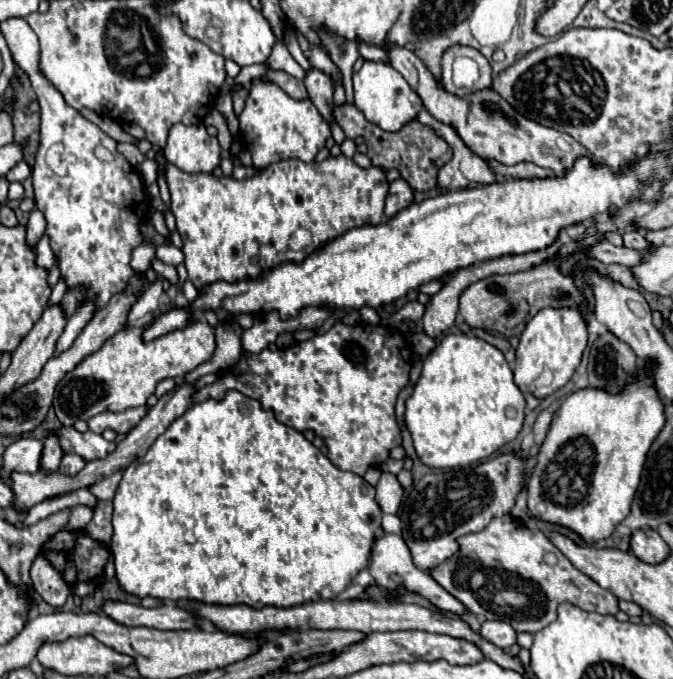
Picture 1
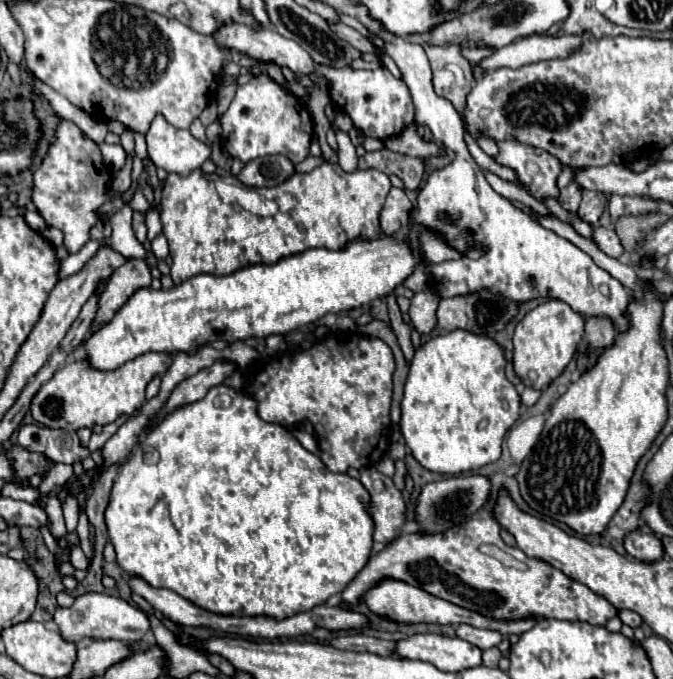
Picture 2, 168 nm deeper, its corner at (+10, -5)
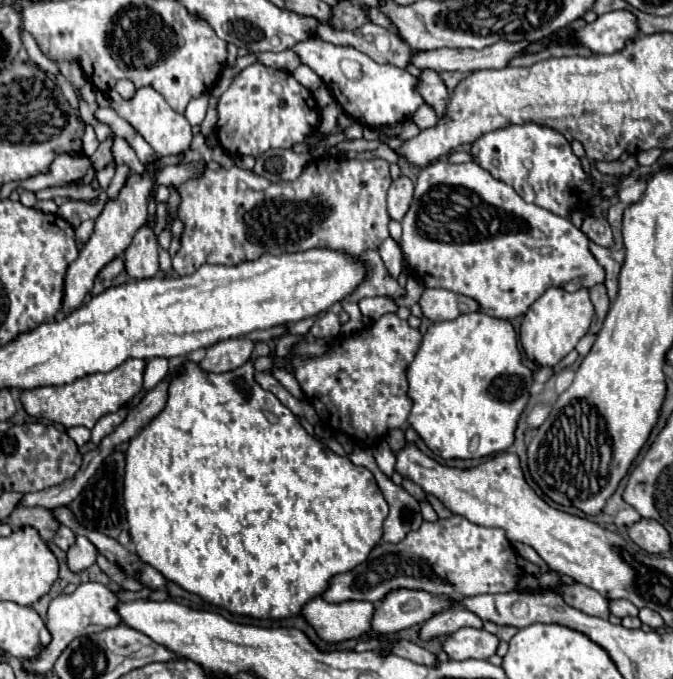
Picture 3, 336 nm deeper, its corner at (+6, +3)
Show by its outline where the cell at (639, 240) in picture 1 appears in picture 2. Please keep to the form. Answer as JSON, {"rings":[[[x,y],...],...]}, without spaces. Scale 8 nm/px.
{"rings":[[[604,227],[594,229],[594,243],[614,259],[618,259],[624,253],[624,247],[622,243],[618,243],[618,235],[614,229],[604,229]]]}

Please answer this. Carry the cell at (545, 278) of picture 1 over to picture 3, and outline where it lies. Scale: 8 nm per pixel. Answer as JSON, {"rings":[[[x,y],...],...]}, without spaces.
{"rings":[[[424,289],[420,297],[420,309],[430,321],[450,321],[462,313],[478,311],[478,303],[470,297],[446,291],[446,289]]]}

